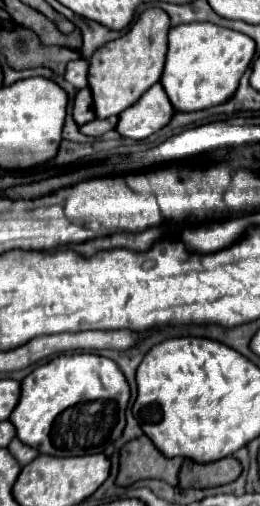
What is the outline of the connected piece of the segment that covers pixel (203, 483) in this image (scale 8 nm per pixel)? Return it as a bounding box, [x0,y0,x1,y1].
[180,457,242,489]

